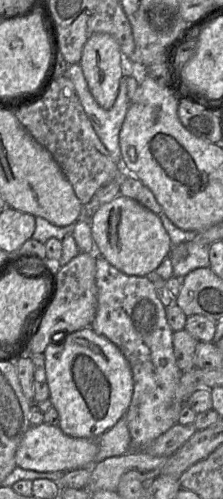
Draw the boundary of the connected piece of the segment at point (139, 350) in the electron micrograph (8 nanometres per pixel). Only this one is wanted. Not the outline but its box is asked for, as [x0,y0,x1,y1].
[91,254,183,447]

